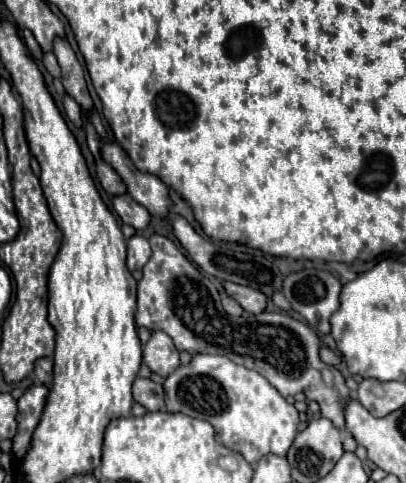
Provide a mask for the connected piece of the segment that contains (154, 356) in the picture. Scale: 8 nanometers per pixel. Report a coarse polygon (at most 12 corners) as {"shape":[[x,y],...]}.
{"shape":[[152,332],[144,362],[162,378],[180,366],[178,350],[166,332]]}

